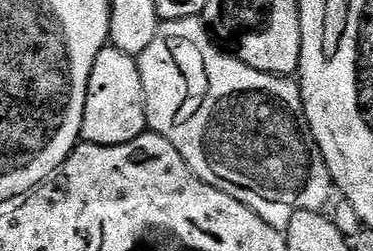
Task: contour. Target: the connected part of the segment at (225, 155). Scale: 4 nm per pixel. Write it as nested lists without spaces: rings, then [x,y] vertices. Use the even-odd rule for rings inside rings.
[[[201,17],[161,21],[155,39],[137,57],[137,66],[143,79],[148,128],[167,139],[203,183],[239,199],[259,219],[282,231],[295,211],[321,211],[330,204],[329,196],[335,193],[333,178],[309,132],[296,80],[247,67],[214,40]]]

